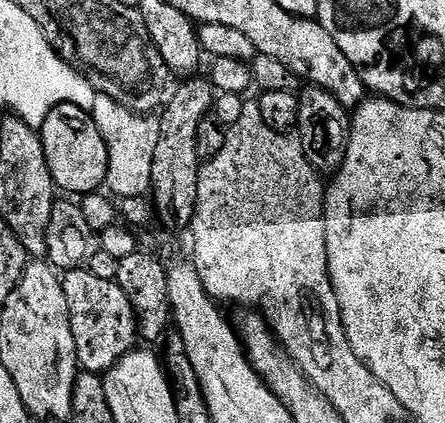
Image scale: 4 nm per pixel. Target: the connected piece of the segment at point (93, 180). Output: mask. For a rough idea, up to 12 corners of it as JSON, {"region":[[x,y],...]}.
{"region":[[57,110],[38,133],[61,193],[83,198],[108,179],[91,119]]}

